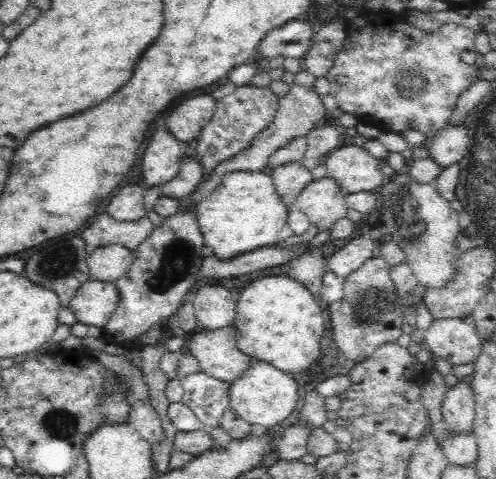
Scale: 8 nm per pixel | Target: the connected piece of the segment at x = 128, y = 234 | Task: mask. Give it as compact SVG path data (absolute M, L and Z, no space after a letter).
M99 214L90 224L90 228L83 230L82 236L86 240L89 254L111 244L120 244L133 252L152 234L154 228L155 225L147 217L132 222L121 222L110 214Z

